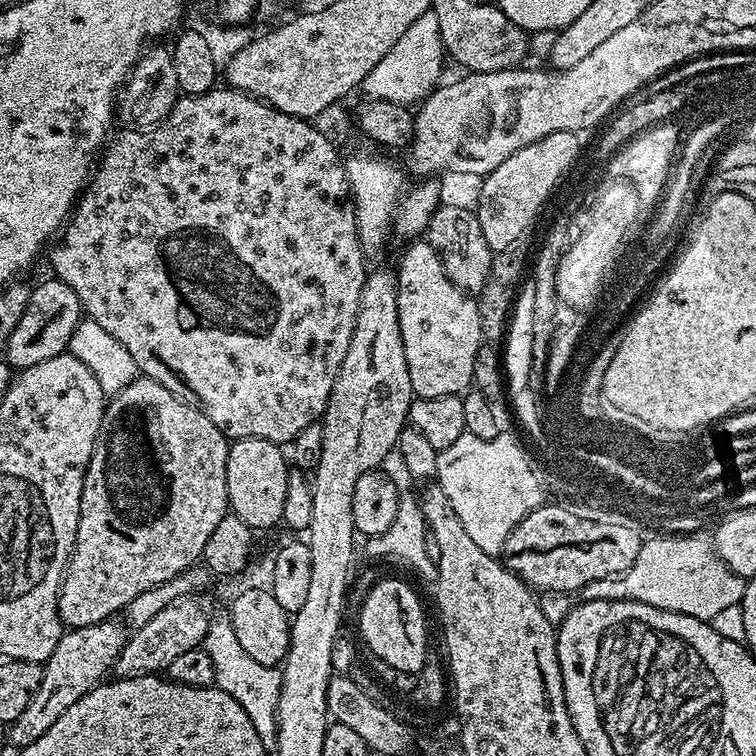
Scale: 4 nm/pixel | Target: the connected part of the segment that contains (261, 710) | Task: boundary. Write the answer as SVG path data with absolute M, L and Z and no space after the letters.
M228 618L216 621L213 619L207 625L202 648L208 653L210 662L213 663L216 671L215 687L221 688L223 692L229 692L234 698L234 702L238 702L238 706L242 706L242 710L246 710L246 714L250 714L250 722L254 722L254 726L262 738L262 746L266 746L270 750L275 749L276 707L282 686L281 673L270 666L262 666L258 662L254 662L254 658L250 658L250 654L246 654L246 650L242 650L238 637L234 634L231 619Z

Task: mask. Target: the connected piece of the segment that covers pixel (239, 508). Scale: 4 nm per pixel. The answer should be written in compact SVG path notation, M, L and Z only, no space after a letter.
M233 440L231 441L228 450L228 461L226 462L226 482L228 483L228 506L229 509L238 518L242 518L242 522L246 522L249 528L253 530L259 530L259 528L272 528L277 523L278 525L283 521L284 518L284 507L286 506L286 482L288 481L288 474L290 471L289 461L286 459L284 461L284 456L282 453L281 445L271 444L268 440Z

